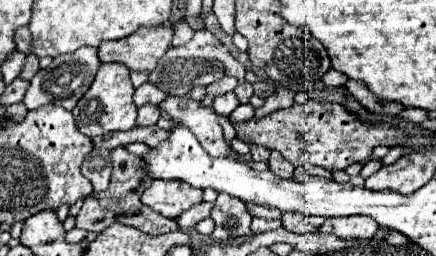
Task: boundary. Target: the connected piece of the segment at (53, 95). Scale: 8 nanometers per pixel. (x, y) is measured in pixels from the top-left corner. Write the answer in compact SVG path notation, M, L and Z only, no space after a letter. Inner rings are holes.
M80 47L76 49L74 53L66 53L66 55L60 55L60 57L54 57L52 63L46 67L46 69L40 69L32 81L30 81L30 87L32 89L32 95L44 95L44 101L46 103L54 103L54 105L62 105L64 109L72 111L74 105L80 101L80 97L88 91L88 87L92 85L96 73L98 73L98 67L100 67L100 59L98 59L98 51L96 49L90 49L90 47Z

